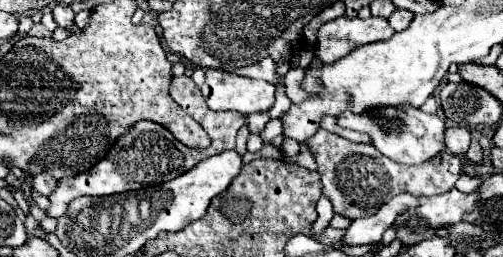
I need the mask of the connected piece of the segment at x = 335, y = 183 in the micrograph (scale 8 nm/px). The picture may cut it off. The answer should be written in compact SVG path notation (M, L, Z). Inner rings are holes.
M319 129L307 143L317 161L317 173L321 175L323 195L333 203L335 213L349 219L373 215L383 203L387 203L399 193L413 193L413 195L447 193L451 187L455 187L455 181L461 175L461 159L449 151L441 151L433 159L419 165L401 165L381 155L373 145L351 143L325 129Z

